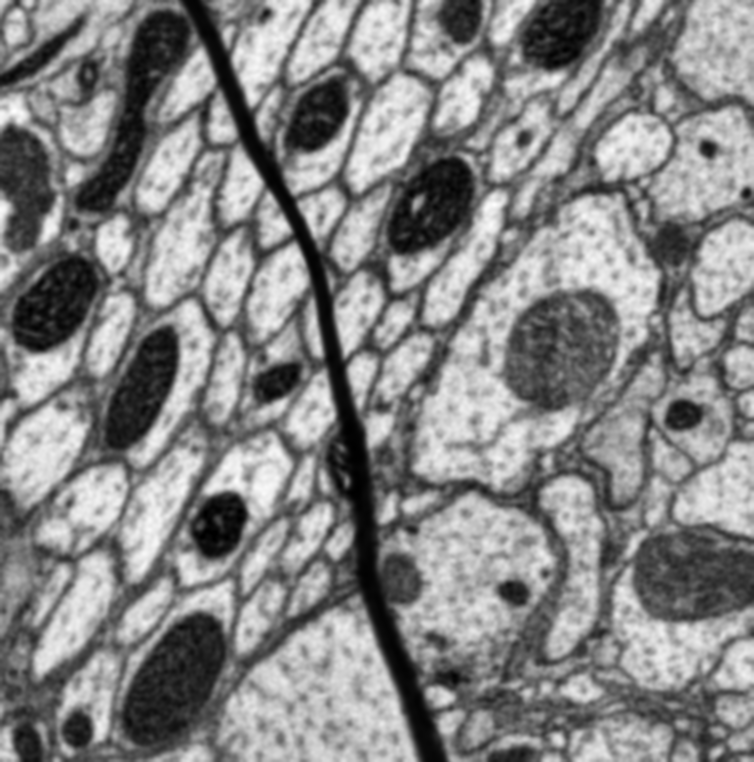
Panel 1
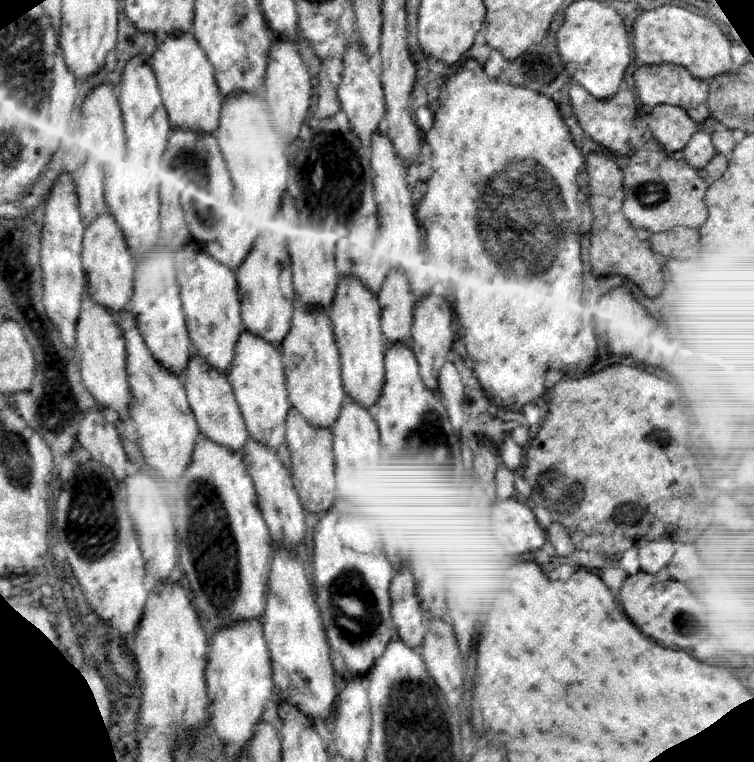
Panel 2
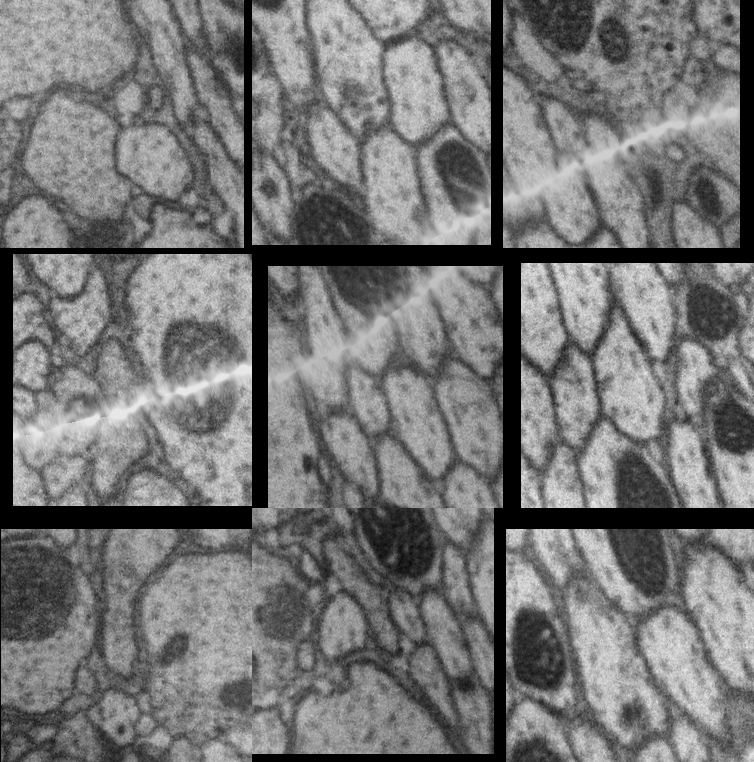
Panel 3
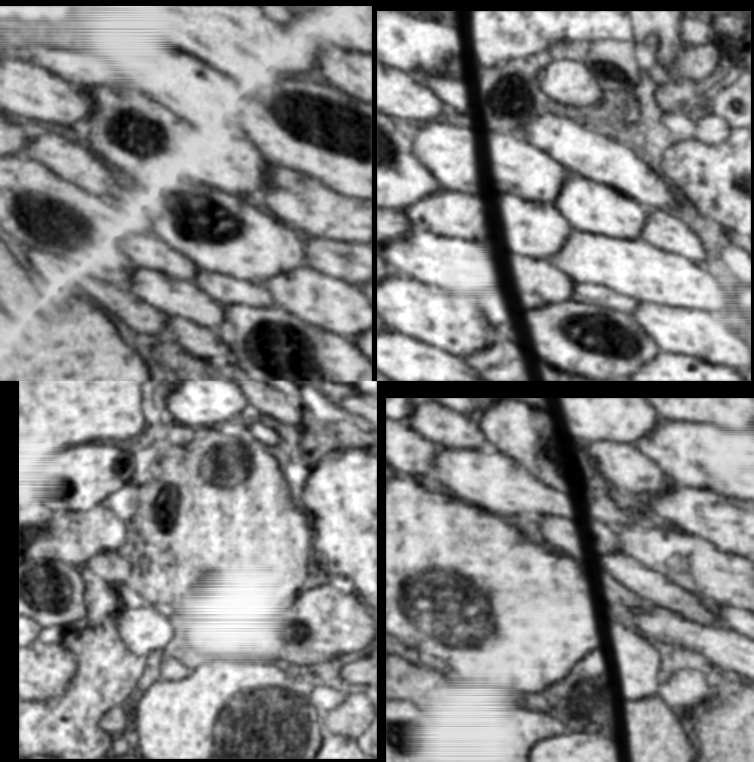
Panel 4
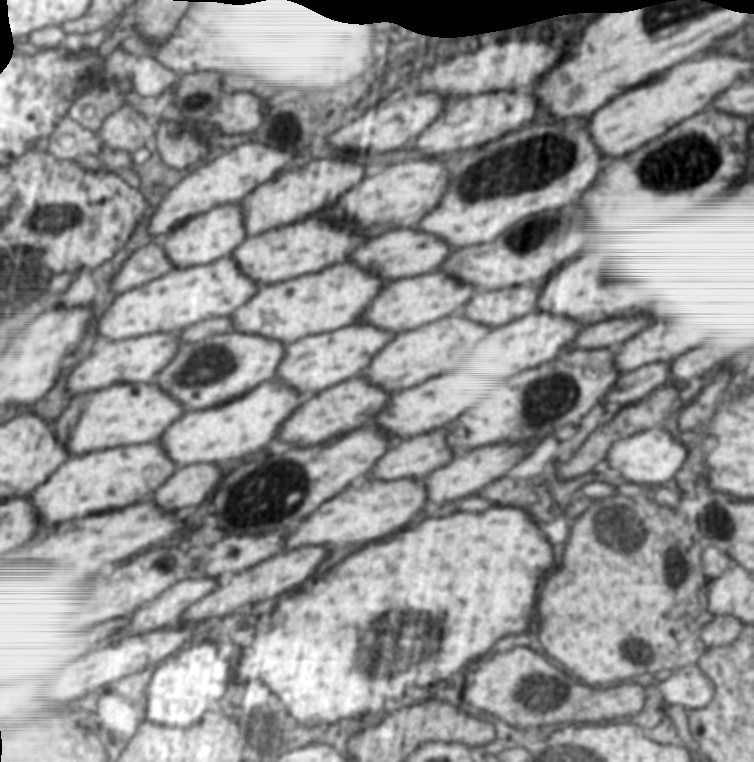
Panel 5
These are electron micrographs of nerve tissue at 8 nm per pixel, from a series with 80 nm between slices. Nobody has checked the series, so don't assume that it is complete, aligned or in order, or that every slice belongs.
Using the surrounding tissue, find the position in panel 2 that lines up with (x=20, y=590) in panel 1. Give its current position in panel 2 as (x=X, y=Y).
(x=238, y=759)

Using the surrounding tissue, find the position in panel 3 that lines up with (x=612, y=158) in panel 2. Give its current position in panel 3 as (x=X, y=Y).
(x=100, y=364)

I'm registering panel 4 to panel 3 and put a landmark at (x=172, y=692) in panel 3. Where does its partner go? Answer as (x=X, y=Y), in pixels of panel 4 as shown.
(x=161, y=575)

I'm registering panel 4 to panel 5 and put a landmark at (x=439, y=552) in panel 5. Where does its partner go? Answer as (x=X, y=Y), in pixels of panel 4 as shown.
(x=402, y=516)

